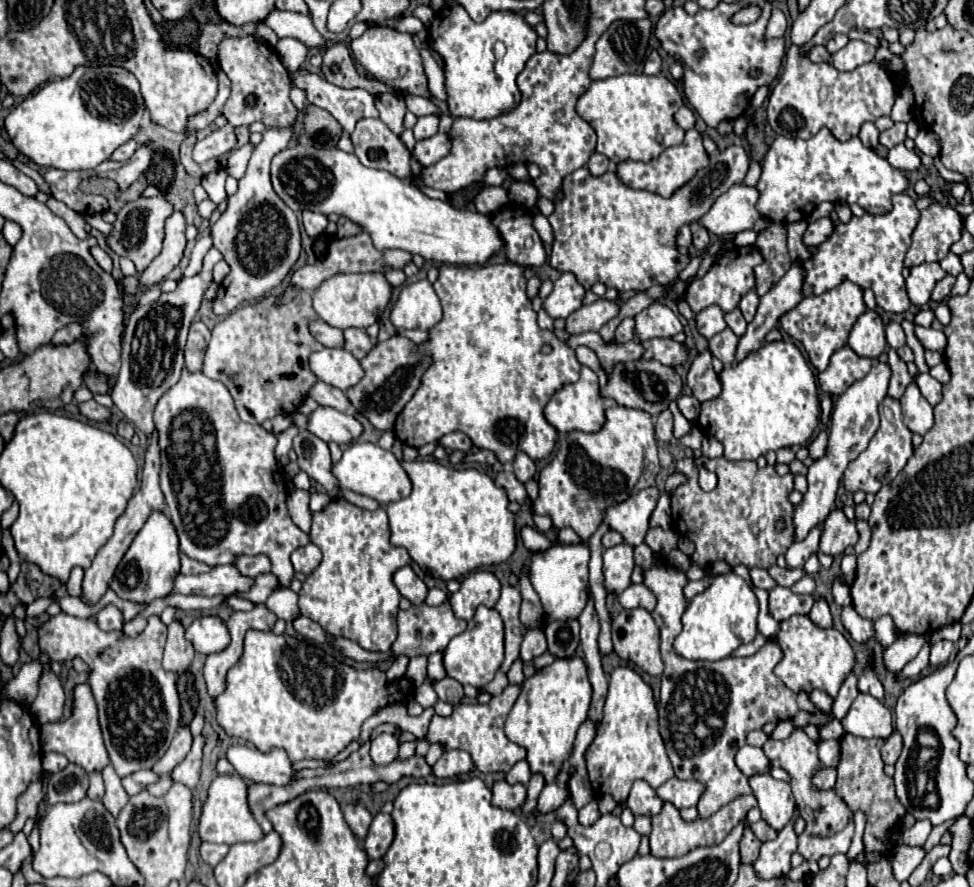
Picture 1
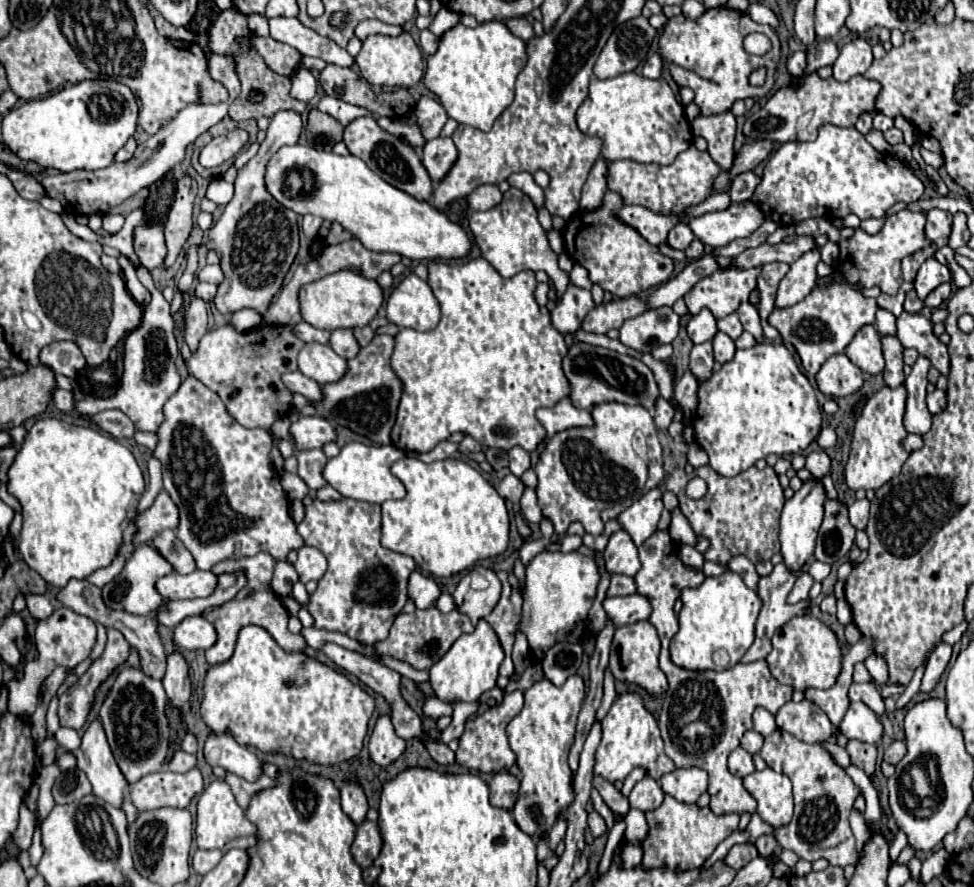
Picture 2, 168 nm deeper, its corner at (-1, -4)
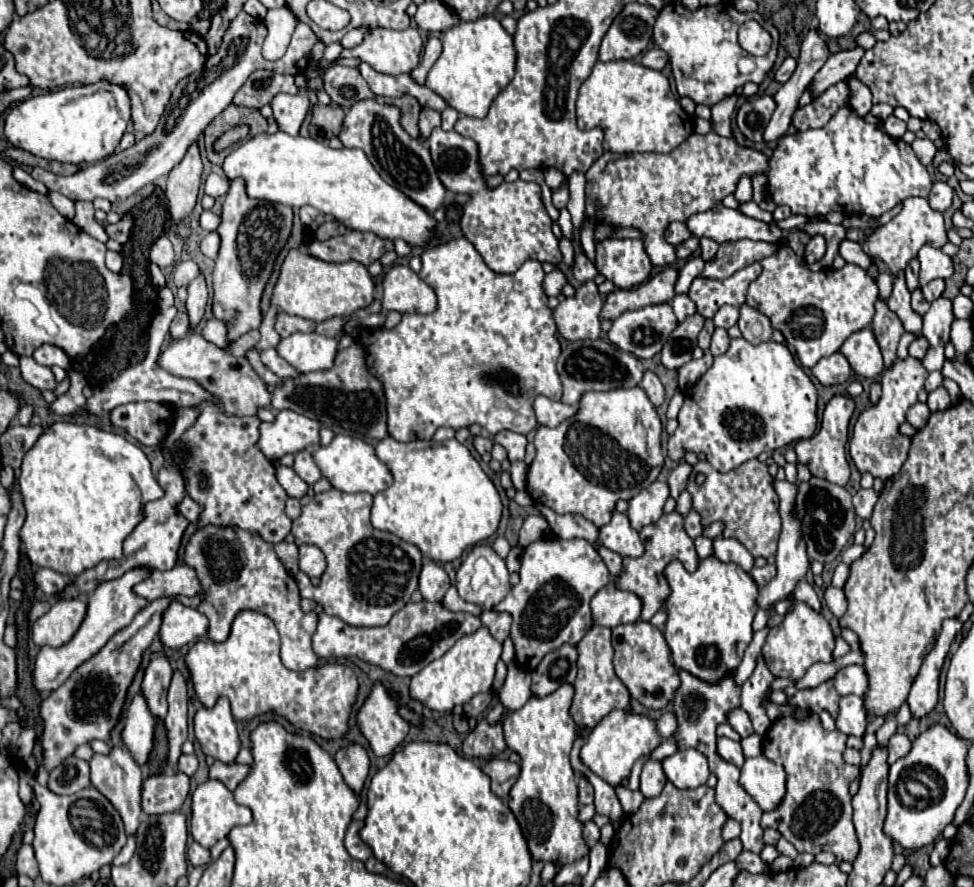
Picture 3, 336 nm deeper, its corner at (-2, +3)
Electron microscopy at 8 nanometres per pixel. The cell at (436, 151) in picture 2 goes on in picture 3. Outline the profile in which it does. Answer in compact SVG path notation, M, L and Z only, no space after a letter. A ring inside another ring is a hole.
M438 127L428 137L428 145L442 185L452 193L466 193L472 199L472 203L464 205L460 227L464 237L476 247L494 273L514 273L526 259L536 259L540 263L548 261L554 265L562 263L558 239L552 233L552 219L542 203L538 183L506 183L506 193L502 193L502 187L488 187L478 161L478 145L456 131Z

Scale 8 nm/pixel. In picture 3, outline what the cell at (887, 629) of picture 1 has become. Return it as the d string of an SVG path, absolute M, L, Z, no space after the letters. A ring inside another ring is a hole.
M826 681L816 689L796 691L788 697L788 705L798 711L806 711L808 717L798 719L796 715L780 717L768 729L768 741L776 741L778 753L786 771L786 795L774 811L762 815L762 827L772 827L782 833L800 853L830 851L838 861L854 861L858 855L858 839L852 823L852 797L848 783L858 779L860 769L846 765L842 753L846 749L848 735L838 731L826 731L820 725L818 713L827 710L835 719L840 695L834 689L834 681Z

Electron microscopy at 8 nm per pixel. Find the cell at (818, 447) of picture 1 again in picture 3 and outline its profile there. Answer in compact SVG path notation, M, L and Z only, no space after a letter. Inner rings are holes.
M834 395L826 403L820 429L810 439L802 439L802 441L796 443L798 463L806 465L810 469L812 477L826 479L834 485L846 485L850 481L850 465L848 465L848 459L846 459L846 443L848 443L848 425L850 425L854 407L856 405L854 405L852 397Z

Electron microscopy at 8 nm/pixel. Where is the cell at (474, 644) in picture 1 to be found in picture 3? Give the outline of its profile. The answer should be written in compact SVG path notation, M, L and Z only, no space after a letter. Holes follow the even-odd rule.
M480 627L476 633L458 639L454 647L448 649L446 655L434 659L420 673L416 673L410 679L410 697L414 701L424 703L432 711L448 713L456 705L464 705L474 695L492 687L496 661L500 659L500 653L502 653L502 643L494 641L494 637L490 637L490 633L486 633L486 629Z

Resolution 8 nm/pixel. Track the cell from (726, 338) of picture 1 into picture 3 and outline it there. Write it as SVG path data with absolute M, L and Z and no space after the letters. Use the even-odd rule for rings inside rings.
M716 329L714 335L712 335L712 341L710 341L710 353L716 357L716 355L722 355L730 345L730 337L726 333L726 329Z

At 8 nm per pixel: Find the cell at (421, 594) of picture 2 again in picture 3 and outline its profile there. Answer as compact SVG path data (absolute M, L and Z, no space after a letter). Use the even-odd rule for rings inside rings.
M434 561L424 563L422 573L420 573L420 593L422 593L422 597L426 601L442 601L448 587L450 587L450 579L448 579L446 571Z

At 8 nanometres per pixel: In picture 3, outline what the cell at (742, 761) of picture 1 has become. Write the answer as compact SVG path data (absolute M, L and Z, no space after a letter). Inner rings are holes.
M718 737L718 745L716 745L716 751L718 755L728 761L728 763L734 763L736 767L740 767L744 763L744 755L742 755L742 747L738 741L732 741L728 737Z

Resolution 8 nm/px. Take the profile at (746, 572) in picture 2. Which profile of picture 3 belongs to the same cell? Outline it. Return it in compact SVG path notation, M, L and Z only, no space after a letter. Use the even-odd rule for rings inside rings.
M714 537L712 539L712 545L714 545L714 555L724 561L724 563L736 563L740 565L746 573L750 573L750 569L754 567L754 557L750 555L750 551L736 539L732 537Z

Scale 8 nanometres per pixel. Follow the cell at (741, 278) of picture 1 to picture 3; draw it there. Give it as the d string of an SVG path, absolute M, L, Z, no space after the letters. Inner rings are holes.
M752 263L736 271L728 279L702 279L696 277L688 291L688 297L696 303L698 313L706 319L712 319L722 305L742 307L746 303L748 285L762 273L760 263Z

